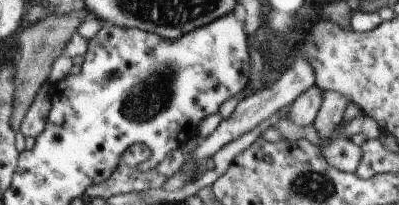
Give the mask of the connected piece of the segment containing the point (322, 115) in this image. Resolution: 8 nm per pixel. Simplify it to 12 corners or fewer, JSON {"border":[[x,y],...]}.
{"border":[[325,91],[314,123],[325,142],[342,121],[349,99]]}

